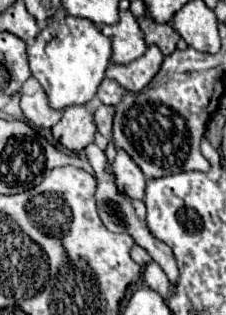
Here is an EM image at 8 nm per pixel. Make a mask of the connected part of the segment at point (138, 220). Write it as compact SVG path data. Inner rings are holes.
M92 143L92 145L88 145L84 151L86 151L86 155L88 155L90 165L92 165L92 167L94 167L94 171L96 171L96 181L98 181L98 189L96 189L96 203L98 203L98 213L100 213L102 223L104 223L110 231L116 231L116 233L128 233L128 235L132 235L132 239L134 239L140 247L144 247L144 249L150 253L150 257L152 257L152 259L154 259L154 261L156 261L162 269L164 269L164 273L168 275L170 283L174 285L174 283L176 283L176 279L178 279L176 259L174 259L174 255L172 255L170 247L168 247L166 243L158 241L158 239L156 239L156 237L148 231L146 221L144 221L144 217L146 217L144 201L130 199L128 195L124 195L124 193L120 193L120 191L116 189L114 175L112 175L112 171L108 169L108 161L106 161L104 151L100 151L94 143Z

